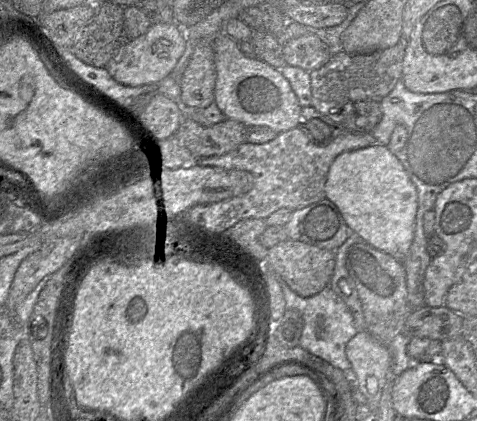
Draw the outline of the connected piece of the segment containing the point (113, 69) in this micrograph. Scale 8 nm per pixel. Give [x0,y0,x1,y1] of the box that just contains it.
[105,23,186,86]

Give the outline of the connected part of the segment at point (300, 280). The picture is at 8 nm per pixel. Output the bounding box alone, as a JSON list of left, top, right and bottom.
[265,239,335,297]

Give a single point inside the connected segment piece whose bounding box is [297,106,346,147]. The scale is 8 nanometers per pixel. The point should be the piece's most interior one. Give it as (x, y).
(321, 130)

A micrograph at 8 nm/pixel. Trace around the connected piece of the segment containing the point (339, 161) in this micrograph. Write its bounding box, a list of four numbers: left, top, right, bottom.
[325,144,418,263]

